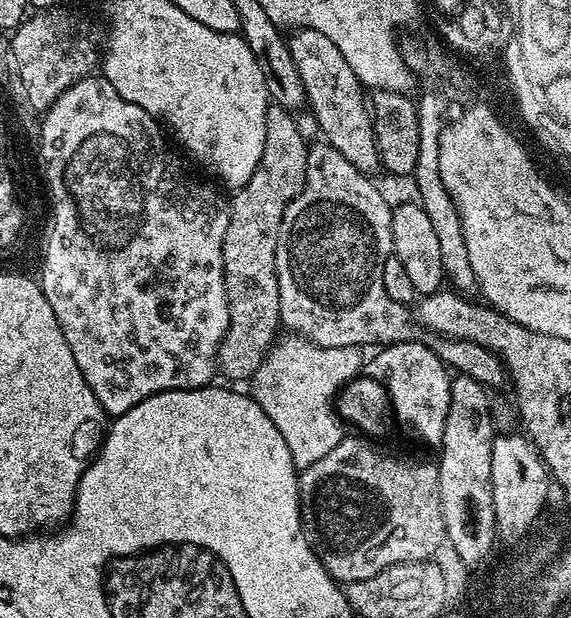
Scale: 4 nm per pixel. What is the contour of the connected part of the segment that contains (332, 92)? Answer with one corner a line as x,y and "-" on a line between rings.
299,28
292,34
295,35
287,38
287,47
301,76
306,105
311,105
315,122
323,133
320,135
330,146
337,148
337,152
341,152
341,156
345,156
345,160
349,160
353,168
357,168
362,174
374,175
374,170
378,171
381,163
363,83
353,72
353,68
349,68
345,56
341,56
341,48
337,48
337,44
333,44
333,40
325,36
325,32

